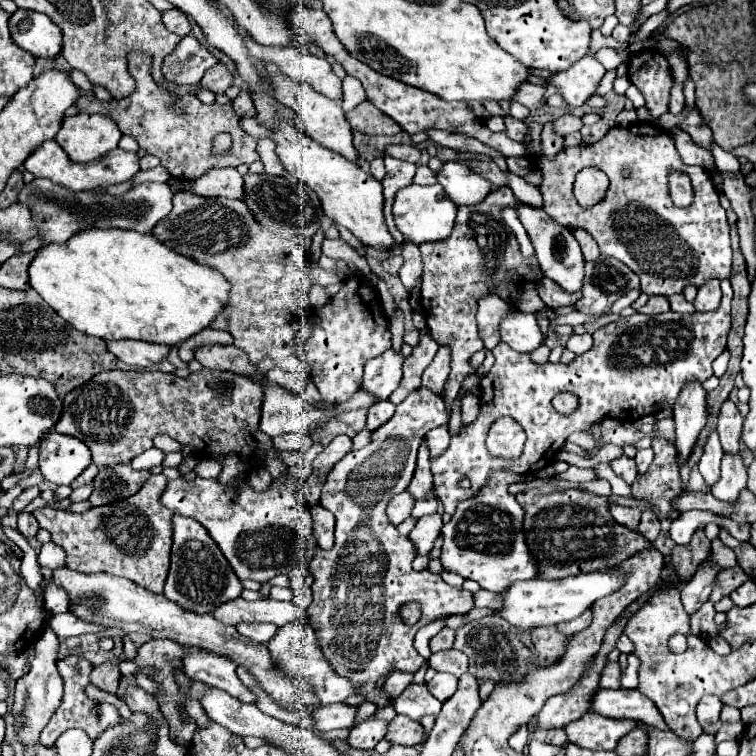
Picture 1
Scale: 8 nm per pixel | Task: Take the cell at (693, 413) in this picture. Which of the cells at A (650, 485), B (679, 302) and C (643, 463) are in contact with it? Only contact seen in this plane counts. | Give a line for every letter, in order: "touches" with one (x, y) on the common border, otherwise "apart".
A: touches (676, 456)
B: apart
C: apart

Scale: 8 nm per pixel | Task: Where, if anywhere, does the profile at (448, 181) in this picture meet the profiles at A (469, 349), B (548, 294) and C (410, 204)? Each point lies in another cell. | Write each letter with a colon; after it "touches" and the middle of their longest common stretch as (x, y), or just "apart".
A: touches (468, 204)
B: apart
C: touches (448, 195)

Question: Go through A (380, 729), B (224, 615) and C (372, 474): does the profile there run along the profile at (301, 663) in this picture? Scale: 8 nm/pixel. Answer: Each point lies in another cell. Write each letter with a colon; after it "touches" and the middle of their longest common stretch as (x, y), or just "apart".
A: apart
B: touches (289, 622)
C: touches (329, 662)

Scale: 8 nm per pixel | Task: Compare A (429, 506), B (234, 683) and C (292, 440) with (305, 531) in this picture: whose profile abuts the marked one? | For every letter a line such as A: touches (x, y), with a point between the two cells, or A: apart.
A: apart
B: apart
C: apart

